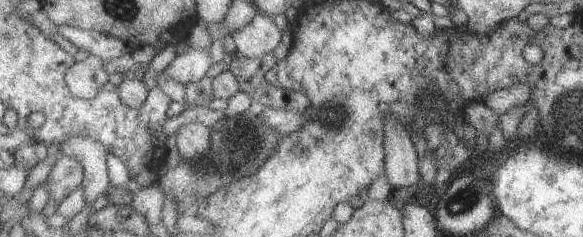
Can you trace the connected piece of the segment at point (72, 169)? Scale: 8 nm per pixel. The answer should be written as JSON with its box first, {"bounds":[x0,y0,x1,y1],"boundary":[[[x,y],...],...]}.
{"bounds":[47,156,85,204],"boundary":[[[60,156],[47,177],[50,200],[55,204],[62,201],[83,185],[85,179],[84,165],[74,157]]]}

